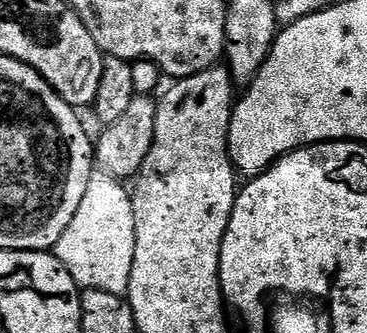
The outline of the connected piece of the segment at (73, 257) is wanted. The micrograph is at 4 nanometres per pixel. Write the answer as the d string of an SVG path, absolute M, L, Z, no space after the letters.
M109 172L93 173L84 199L80 199L72 223L68 223L68 231L60 235L52 250L82 289L112 291L112 295L130 292L132 259L136 259L136 215L131 190L122 185L125 184Z

